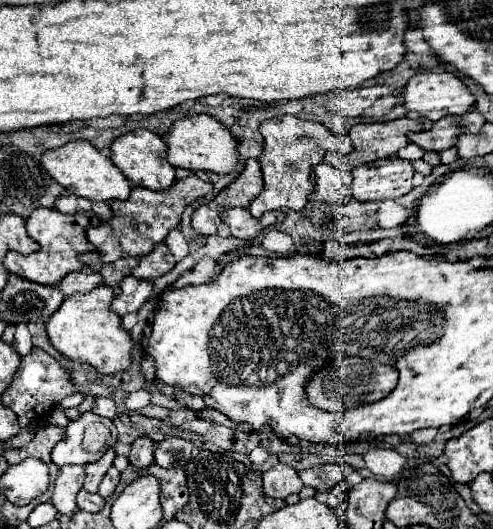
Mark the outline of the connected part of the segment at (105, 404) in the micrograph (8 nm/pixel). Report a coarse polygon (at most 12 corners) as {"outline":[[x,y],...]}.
{"outline":[[98,397],[92,413],[114,419],[116,405],[110,397]]}

